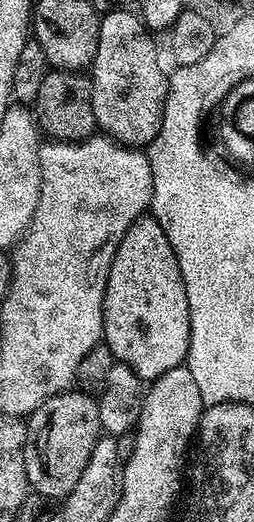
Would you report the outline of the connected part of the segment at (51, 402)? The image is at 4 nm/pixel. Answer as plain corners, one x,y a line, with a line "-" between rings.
65,391
56,393
48,398
47,405
41,405
28,417
30,431
24,439
24,466
28,476
29,486
45,499
63,499
82,479
82,471
86,471
86,463
90,463
90,455
94,452
94,443
102,435
100,416
98,415
98,401
95,396
84,391

